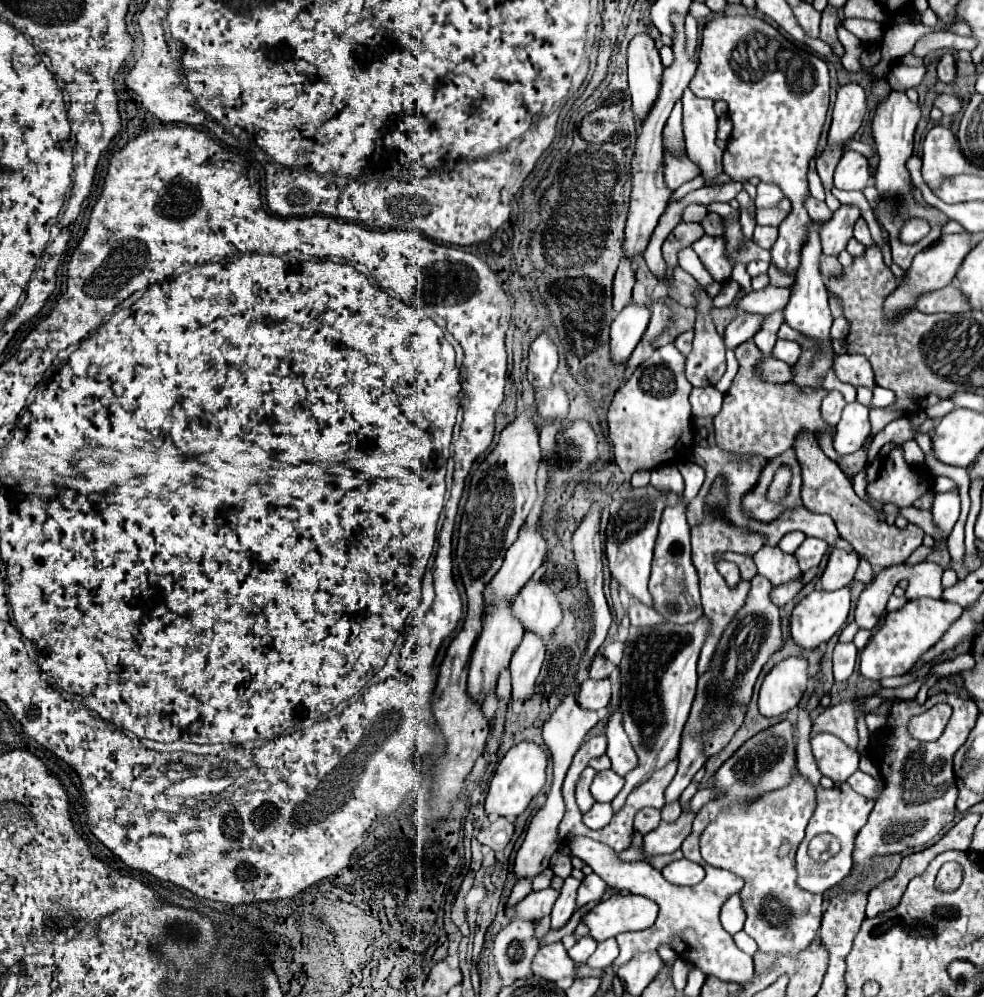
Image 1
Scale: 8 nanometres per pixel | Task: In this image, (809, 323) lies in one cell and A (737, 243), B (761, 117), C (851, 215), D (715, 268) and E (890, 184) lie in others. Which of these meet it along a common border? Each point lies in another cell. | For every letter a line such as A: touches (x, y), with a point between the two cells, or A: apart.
A: apart
B: touches (802, 245)
C: touches (820, 239)
D: apart
E: apart

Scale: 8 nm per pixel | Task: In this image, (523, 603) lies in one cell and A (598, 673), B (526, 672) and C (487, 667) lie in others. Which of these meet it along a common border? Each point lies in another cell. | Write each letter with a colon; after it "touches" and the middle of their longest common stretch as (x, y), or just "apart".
A: apart
B: touches (536, 634)
C: touches (516, 619)

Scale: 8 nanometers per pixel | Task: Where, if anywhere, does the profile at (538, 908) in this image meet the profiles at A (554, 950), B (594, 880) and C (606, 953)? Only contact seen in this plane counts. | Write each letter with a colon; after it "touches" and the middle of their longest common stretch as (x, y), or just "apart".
A: apart
B: apart
C: apart

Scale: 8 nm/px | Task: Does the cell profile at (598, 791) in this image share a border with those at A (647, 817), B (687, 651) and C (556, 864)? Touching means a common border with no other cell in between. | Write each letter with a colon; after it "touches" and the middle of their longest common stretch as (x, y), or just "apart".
A: apart
B: touches (620, 791)
C: apart

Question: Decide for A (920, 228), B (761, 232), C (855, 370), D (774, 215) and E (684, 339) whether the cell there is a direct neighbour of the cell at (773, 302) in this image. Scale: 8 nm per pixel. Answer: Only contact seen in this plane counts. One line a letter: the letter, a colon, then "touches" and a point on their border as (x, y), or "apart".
A: apart
B: apart
C: apart
D: apart
E: apart

